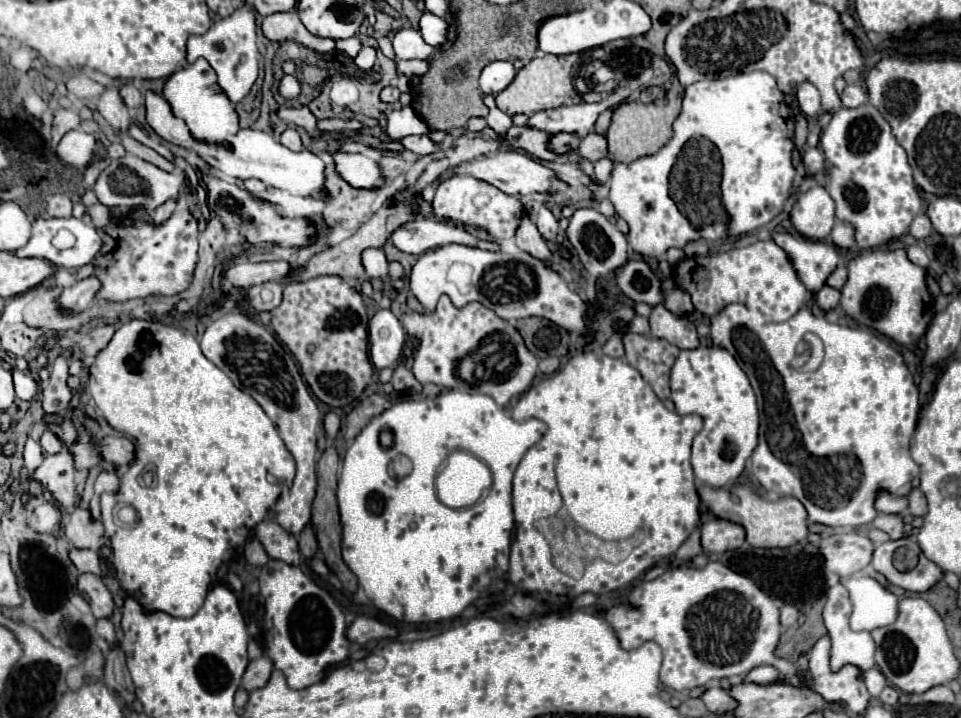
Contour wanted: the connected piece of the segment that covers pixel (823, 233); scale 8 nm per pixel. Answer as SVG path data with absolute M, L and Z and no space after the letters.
M812 186L798 196L790 218L800 234L812 240L824 240L834 226L834 200L824 186Z

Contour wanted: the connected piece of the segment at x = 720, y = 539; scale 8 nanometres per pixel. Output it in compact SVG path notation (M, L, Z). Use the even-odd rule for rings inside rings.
M712 518L702 524L702 548L708 554L722 554L726 550L736 550L744 544L746 530L730 520Z

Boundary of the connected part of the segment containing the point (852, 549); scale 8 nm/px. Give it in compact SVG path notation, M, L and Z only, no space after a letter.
M850 532L850 534L832 534L824 538L820 550L826 560L826 568L846 578L864 570L872 562L876 546L868 536Z

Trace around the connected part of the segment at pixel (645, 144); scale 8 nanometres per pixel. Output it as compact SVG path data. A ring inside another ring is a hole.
M672 88L666 96L654 100L654 104L642 102L622 102L612 112L612 122L606 132L610 160L612 162L634 162L636 158L656 154L672 138L672 122L680 114L684 88ZM646 134L646 136L642 136Z

